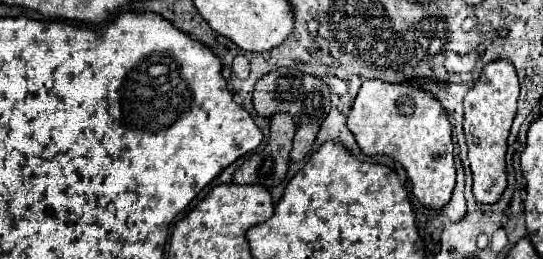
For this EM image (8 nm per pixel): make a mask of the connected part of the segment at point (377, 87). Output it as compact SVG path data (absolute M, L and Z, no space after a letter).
M366 80L348 116L348 128L364 154L386 154L406 168L412 194L426 208L440 210L450 202L456 184L452 130L448 112L430 92L410 84Z

